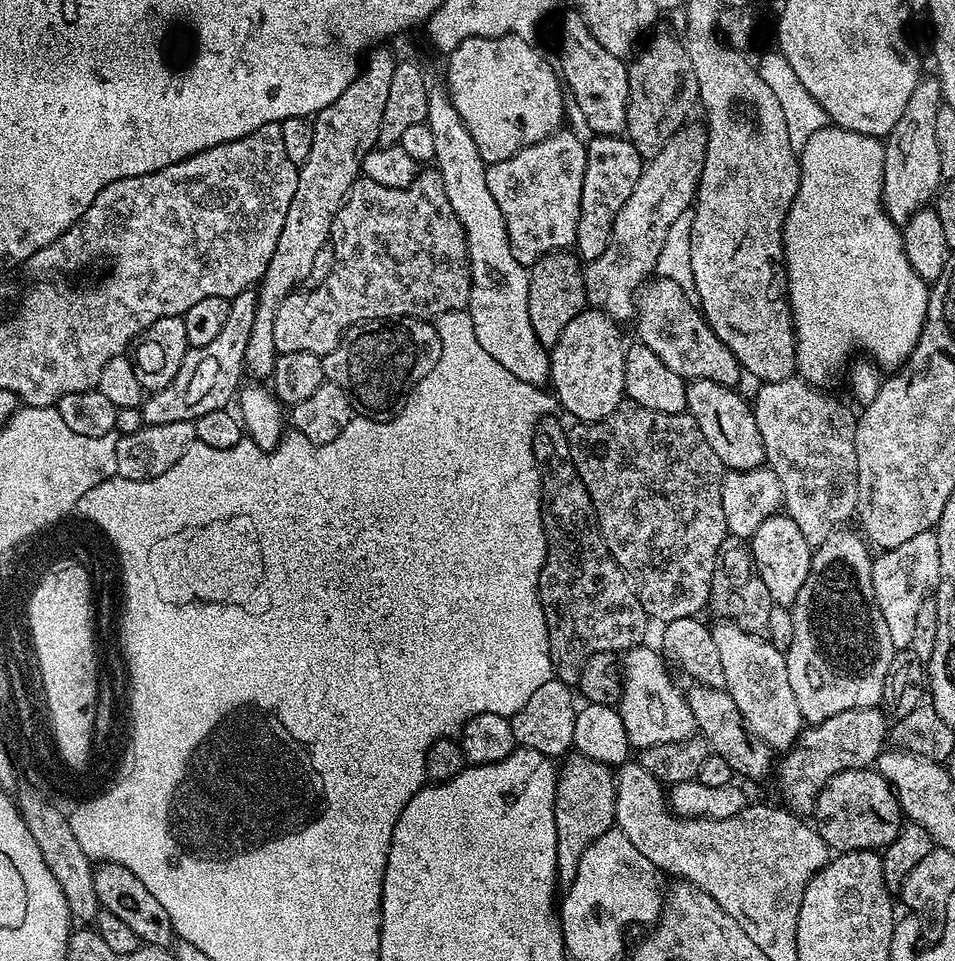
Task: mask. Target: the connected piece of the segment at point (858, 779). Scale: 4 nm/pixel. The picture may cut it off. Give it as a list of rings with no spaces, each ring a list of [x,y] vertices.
[[[872,768],[834,774],[816,799],[814,827],[833,853],[883,850],[902,827],[902,813],[896,792],[882,773]]]

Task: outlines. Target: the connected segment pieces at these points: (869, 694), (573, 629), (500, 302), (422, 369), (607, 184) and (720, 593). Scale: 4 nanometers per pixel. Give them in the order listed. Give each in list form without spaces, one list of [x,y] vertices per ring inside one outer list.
[[[841,526],[826,542],[815,545],[810,574],[806,574],[798,598],[790,605],[794,638],[786,649],[786,674],[790,674],[790,687],[794,689],[794,698],[798,698],[798,710],[809,725],[826,722],[826,718],[834,718],[834,714],[842,714],[842,710],[877,707],[884,698],[890,662],[898,651],[894,642],[890,642],[890,626],[886,626],[886,618],[882,618],[882,610],[876,605],[872,585],[874,556],[872,560],[865,537],[850,529]]]
[[[552,414],[539,417],[532,439],[534,458],[540,468],[540,509],[544,519],[544,532],[548,535],[548,556],[540,571],[538,590],[548,631],[555,679],[563,684],[576,686],[580,683],[582,666],[594,653],[623,654],[629,648],[645,643],[644,635],[648,632],[650,619],[642,608],[635,586],[607,549],[596,521],[594,506],[590,502],[590,494],[572,461],[565,425],[560,425],[554,417]]]
[[[433,83],[429,87],[426,123],[434,133],[435,171],[440,173],[442,186],[446,186],[446,198],[450,198],[450,207],[458,214],[458,222],[462,222],[466,234],[472,275],[466,310],[474,322],[478,343],[490,358],[502,362],[514,378],[537,386],[547,385],[552,375],[552,361],[549,349],[538,342],[538,334],[534,334],[530,322],[529,269],[520,264],[518,258],[514,258],[514,250],[510,250],[506,218],[502,218],[502,210],[498,210],[498,202],[494,202],[494,194],[490,194],[490,186],[486,186],[488,165],[482,154],[478,154],[478,146],[474,146],[474,138],[470,138],[466,122],[458,118],[458,110],[454,110],[454,102],[443,83]]]
[[[415,316],[355,324],[344,331],[338,346],[322,357],[324,378],[346,390],[361,417],[392,420],[404,409],[418,382],[434,370],[441,354],[442,342],[435,323]]]
[[[593,135],[591,139],[586,144],[586,178],[582,182],[582,206],[574,245],[575,255],[584,262],[598,258],[602,250],[606,250],[614,218],[618,218],[622,202],[630,198],[630,190],[634,190],[634,182],[638,182],[642,167],[638,150],[634,150],[634,146],[623,135]]]
[[[727,535],[721,544],[720,554],[713,572],[710,608],[717,612],[721,621],[737,624],[742,630],[757,634],[767,633],[767,622],[773,606],[770,590],[756,569],[752,550],[747,539]]]

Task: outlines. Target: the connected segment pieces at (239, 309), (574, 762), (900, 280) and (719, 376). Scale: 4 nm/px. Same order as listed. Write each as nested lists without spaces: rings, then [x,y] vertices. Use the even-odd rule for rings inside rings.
[[[255,291],[239,292],[230,301],[230,314],[226,317],[226,326],[206,346],[189,348],[182,358],[182,366],[178,366],[178,374],[165,388],[145,395],[142,411],[145,424],[161,424],[162,422],[186,422],[202,418],[202,414],[210,414],[210,410],[228,408],[233,403],[245,375],[244,355],[246,341],[250,338],[250,326],[254,326],[254,310],[256,309]]]
[[[569,755],[558,768],[554,798],[554,830],[558,838],[556,878],[564,886],[574,882],[586,846],[609,832],[616,822],[616,773],[607,763],[588,756],[591,755]]]
[[[829,126],[818,130],[806,142],[806,146],[798,154],[800,162],[800,181],[798,194],[786,214],[784,223],[784,267],[788,282],[788,304],[792,307],[792,325],[796,327],[796,370],[799,379],[805,380],[813,388],[827,389],[827,384],[832,384],[849,367],[851,352],[867,354],[881,369],[895,370],[908,359],[914,350],[918,338],[922,334],[922,326],[928,309],[929,285],[918,273],[911,268],[910,262],[903,250],[901,229],[893,224],[892,219],[885,214],[880,198],[882,186],[882,170],[884,169],[884,140],[858,134],[854,130]]]
[[[659,275],[645,280],[636,294],[635,324],[636,332],[640,335],[637,336],[639,343],[654,350],[654,354],[658,354],[658,358],[662,358],[662,362],[666,362],[666,366],[670,366],[670,370],[674,370],[674,374],[681,376],[685,382],[705,380],[706,382],[718,382],[718,386],[727,388],[736,388],[739,385],[742,369],[734,358],[734,354],[717,338],[714,330],[704,321],[704,313],[695,303],[686,298],[685,291],[678,286],[677,282]]]

